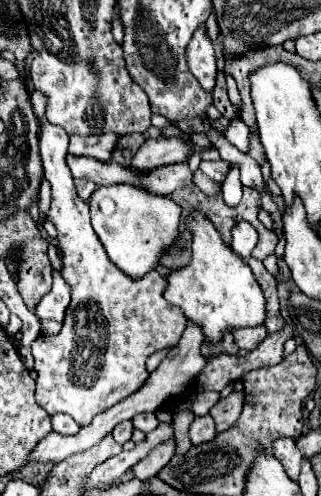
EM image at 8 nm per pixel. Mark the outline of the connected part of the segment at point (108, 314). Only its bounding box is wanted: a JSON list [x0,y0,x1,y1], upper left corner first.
[31,92,187,426]

